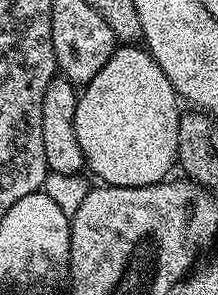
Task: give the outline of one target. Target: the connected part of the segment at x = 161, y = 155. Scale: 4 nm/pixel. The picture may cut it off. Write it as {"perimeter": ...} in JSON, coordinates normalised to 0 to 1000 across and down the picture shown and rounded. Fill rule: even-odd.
{"perimeter":[[[587,146],[537,163],[514,197],[431,254],[408,288],[381,292],[349,349],[339,444],[358,454],[358,498],[376,498],[390,563],[486,627],[541,634],[670,634],[757,610],[812,556],[817,417],[835,380],[780,268],[725,227],[674,163]]]}

